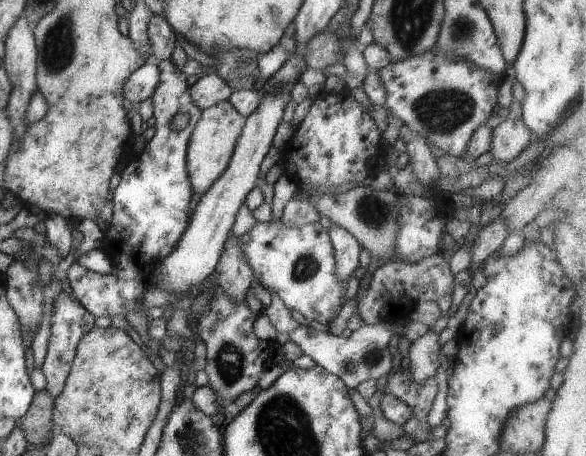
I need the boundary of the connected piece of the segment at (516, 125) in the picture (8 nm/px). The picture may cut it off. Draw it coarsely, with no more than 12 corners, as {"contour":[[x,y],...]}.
{"contour":[[519,119],[492,130],[492,163],[505,165],[529,144]]}

